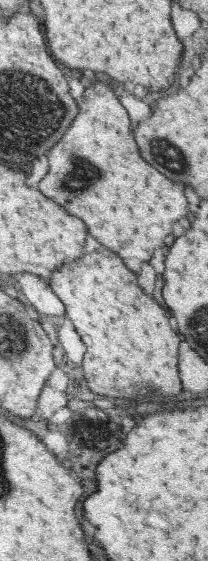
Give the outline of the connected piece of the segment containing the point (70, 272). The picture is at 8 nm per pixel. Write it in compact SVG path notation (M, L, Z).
M102 249L98 253L88 253L70 265L61 265L53 271L50 285L53 292L66 305L66 313L86 345L84 373L86 379L92 379L88 385L94 393L108 397L134 397L136 393L144 393L144 389L162 389L152 391L156 395L180 393L182 389L178 377L180 337L170 325L166 309L162 309L156 301L152 301L142 293L136 275L130 269L126 269L126 265L116 253L110 253L110 249Z

